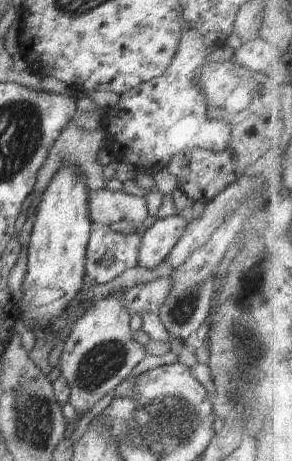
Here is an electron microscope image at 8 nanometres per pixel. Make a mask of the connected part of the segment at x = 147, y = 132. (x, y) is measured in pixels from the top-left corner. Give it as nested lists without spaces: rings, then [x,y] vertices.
[[[183,25],[178,49],[169,68],[157,78],[133,87],[125,94],[120,95],[116,105],[103,110],[99,116],[99,123],[106,132],[106,147],[116,159],[131,163],[136,166],[139,173],[155,173],[163,168],[172,156],[179,151],[192,148],[202,148],[212,151],[222,151],[229,148],[231,126],[225,119],[213,120],[209,118],[208,99],[194,83],[196,72],[205,65],[206,56],[211,49],[204,44],[199,31],[188,25]]]

